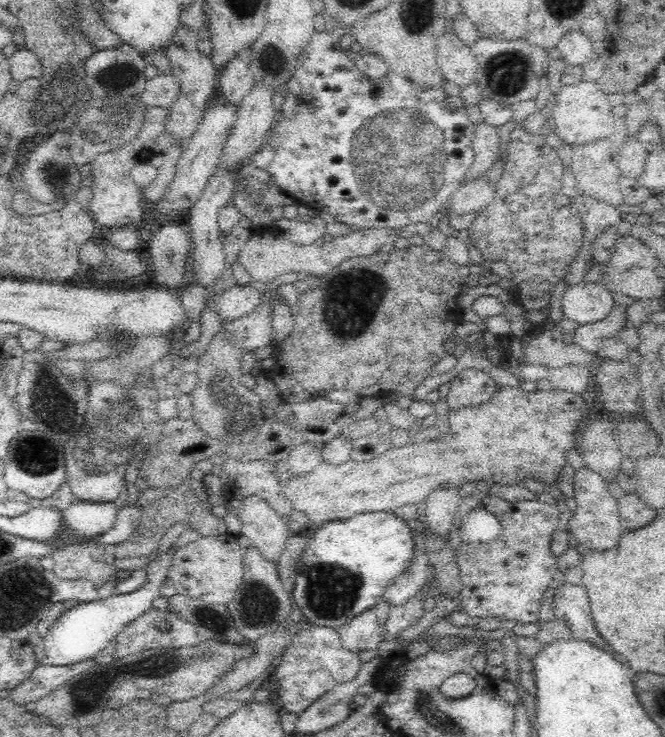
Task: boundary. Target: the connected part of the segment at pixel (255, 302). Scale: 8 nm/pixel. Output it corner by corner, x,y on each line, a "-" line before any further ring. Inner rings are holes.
236,285
214,299
215,313
227,323
250,314
262,302
262,298
263,294
249,285

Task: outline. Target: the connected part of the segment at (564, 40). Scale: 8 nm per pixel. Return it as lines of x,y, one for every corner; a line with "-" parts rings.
570,30
562,36
556,46
566,66
581,66
588,62
595,54
594,43
578,30

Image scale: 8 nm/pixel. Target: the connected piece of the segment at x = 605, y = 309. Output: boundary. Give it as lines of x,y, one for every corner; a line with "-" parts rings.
582,281
567,287
562,296
566,325
604,320
614,306
614,296
602,283

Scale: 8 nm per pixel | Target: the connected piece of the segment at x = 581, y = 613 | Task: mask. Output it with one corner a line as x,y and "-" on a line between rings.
566,581
564,585
548,594
551,597
550,600
553,605
555,618
562,621
573,632
574,639
588,641
600,648
611,650
610,645
606,644
606,640
602,638
602,635
598,634
594,626
589,596
582,585
576,585

